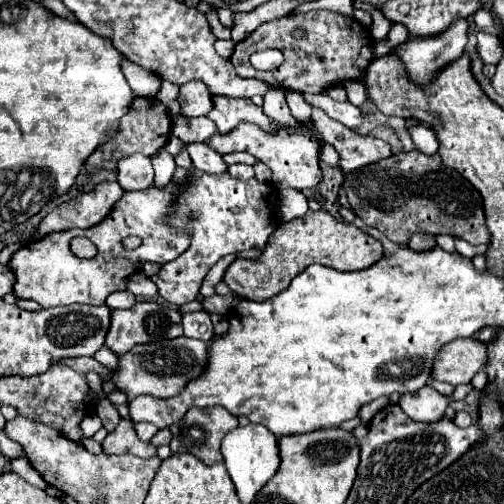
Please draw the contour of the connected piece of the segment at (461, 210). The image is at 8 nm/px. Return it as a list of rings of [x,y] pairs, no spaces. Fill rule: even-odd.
[[[419,150],[401,152],[381,162],[349,172],[343,180],[353,212],[371,228],[383,232],[391,242],[405,246],[415,232],[449,234],[469,244],[487,244],[491,234],[485,224],[481,194],[455,170],[443,166],[439,154],[427,156]]]

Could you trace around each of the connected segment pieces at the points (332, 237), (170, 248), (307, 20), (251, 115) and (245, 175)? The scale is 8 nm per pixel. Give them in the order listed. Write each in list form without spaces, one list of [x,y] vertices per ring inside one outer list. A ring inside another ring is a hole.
[[[307,212],[303,218],[281,222],[269,236],[269,242],[259,258],[237,258],[225,272],[223,282],[241,298],[265,302],[287,288],[287,284],[311,264],[321,264],[341,272],[357,272],[375,264],[383,256],[383,246],[373,236],[353,224],[333,218],[329,212]]]
[[[175,168],[171,182],[163,188],[151,186],[139,192],[125,192],[121,200],[113,206],[113,212],[97,226],[87,230],[65,230],[57,234],[43,236],[39,240],[31,240],[21,250],[17,250],[9,262],[11,272],[15,274],[15,288],[13,294],[23,300],[35,300],[41,308],[55,308],[55,306],[69,306],[69,304],[91,304],[101,306],[105,304],[111,292],[127,290],[127,280],[135,272],[139,272],[141,262],[159,262],[165,264],[175,260],[185,248],[189,248],[189,232],[177,232],[167,218],[173,216],[173,204],[177,204],[177,196],[189,186],[193,178],[193,168]],[[73,236],[89,238],[99,254],[93,260],[77,258],[69,242]],[[125,236],[139,236],[143,244],[137,250],[125,250],[121,240]]]
[[[317,10],[309,14],[299,14],[299,16],[285,16],[281,20],[273,20],[267,24],[261,24],[249,38],[239,42],[235,46],[235,52],[231,56],[231,62],[235,66],[235,72],[241,78],[257,78],[265,80],[273,88],[281,90],[295,90],[295,92],[309,92],[309,94],[321,94],[333,84],[339,84],[349,78],[359,78],[365,68],[371,64],[373,54],[371,54],[371,38],[367,28],[357,22],[355,18],[339,16],[333,12]],[[295,28],[303,28],[307,32],[305,40],[295,40],[291,32]],[[269,48],[277,48],[283,52],[285,60],[281,66],[273,70],[255,70],[249,62],[251,54],[263,52]]]
[[[213,96],[213,110],[207,114],[217,124],[217,130],[221,134],[231,132],[239,122],[255,122],[263,130],[269,130],[273,124],[265,116],[263,108],[255,106],[247,98],[229,98],[229,96]]]
[[[233,164],[229,166],[229,174],[239,180],[251,180],[255,176],[255,170],[253,166],[247,166],[247,164]]]

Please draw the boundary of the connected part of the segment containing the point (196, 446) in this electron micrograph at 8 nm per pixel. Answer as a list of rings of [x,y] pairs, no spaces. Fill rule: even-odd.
[[[213,406],[213,408],[191,408],[177,424],[169,426],[171,434],[173,434],[173,440],[171,440],[171,450],[173,452],[189,452],[193,456],[197,456],[199,460],[203,460],[205,464],[215,464],[215,462],[223,462],[223,456],[221,456],[221,440],[223,436],[237,428],[237,418],[227,412],[225,408],[221,406]]]

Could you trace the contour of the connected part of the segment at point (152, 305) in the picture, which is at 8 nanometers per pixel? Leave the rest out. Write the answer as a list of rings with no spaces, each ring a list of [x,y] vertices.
[[[137,302],[129,310],[113,310],[111,312],[111,328],[107,332],[105,346],[111,352],[115,352],[117,356],[123,356],[137,344],[149,344],[149,342],[155,342],[161,338],[179,338],[179,336],[183,336],[179,310],[161,306],[157,302]]]

